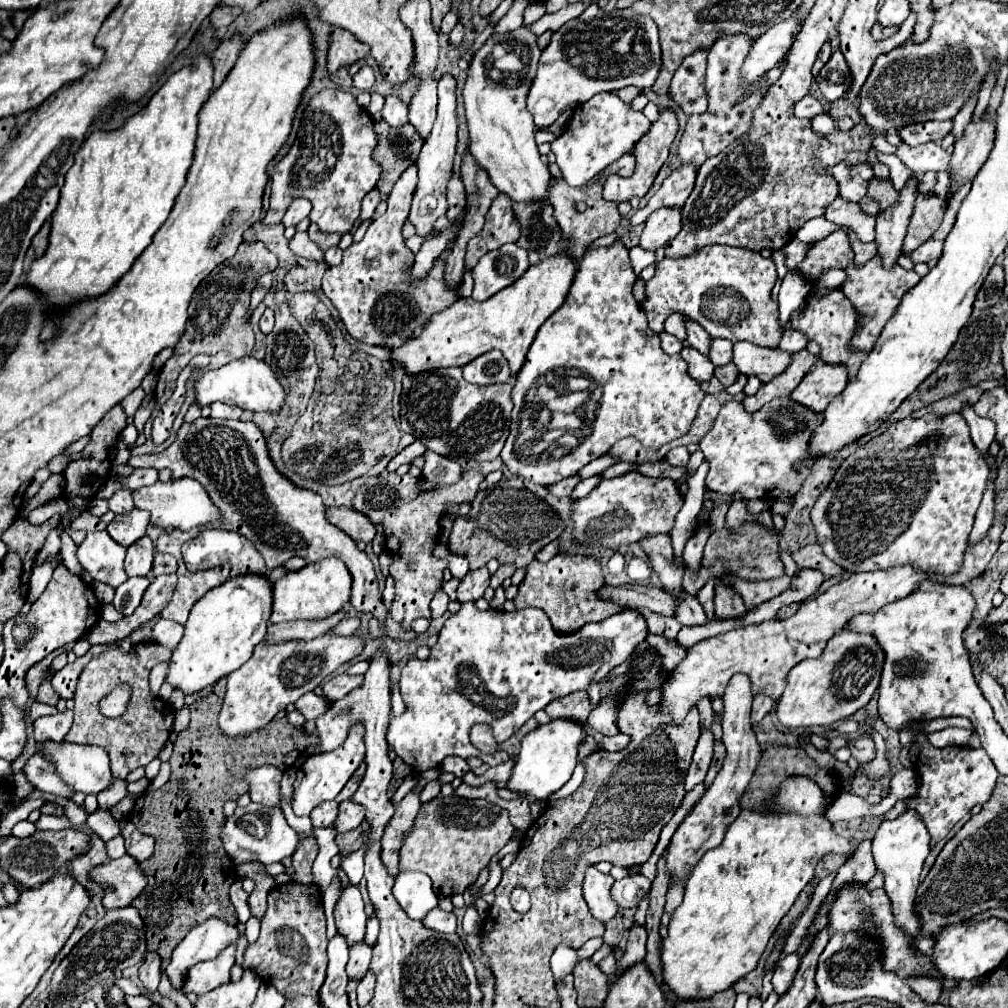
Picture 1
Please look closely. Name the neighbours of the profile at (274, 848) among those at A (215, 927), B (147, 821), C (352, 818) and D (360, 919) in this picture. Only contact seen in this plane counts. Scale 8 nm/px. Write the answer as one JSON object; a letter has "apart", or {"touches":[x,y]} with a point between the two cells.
{"A":"apart","B":{"touches":[223,845]},"C":"apart","D":"apart"}

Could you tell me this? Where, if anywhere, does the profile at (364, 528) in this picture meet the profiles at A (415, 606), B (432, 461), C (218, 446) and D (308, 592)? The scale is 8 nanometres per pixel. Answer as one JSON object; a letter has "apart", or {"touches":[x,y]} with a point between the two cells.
{"A":{"touches":[363,514]},"B":"apart","C":{"touches":[337,527]},"D":"apart"}

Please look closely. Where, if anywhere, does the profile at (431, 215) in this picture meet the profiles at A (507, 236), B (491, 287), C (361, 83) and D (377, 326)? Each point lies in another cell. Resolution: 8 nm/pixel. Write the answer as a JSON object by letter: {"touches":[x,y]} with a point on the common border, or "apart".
{"A":"apart","B":"apart","C":"apart","D":{"touches":[413,191]}}

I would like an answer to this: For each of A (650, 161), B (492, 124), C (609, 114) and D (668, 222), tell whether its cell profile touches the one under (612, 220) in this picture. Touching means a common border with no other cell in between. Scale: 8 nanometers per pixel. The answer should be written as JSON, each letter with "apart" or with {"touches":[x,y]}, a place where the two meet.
{"A":{"touches":[618,175]},"B":{"touches":[548,191]},"C":{"touches":[596,176]},"D":"apart"}

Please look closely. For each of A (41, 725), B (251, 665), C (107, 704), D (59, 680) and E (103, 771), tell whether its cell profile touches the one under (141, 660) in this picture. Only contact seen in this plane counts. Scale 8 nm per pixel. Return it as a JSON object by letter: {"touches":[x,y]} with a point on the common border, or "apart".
{"A":{"touches":[71,725]},"B":"apart","C":{"touches":[107,693]},"D":{"touches":[87,663]},"E":{"touches":[99,746]}}

